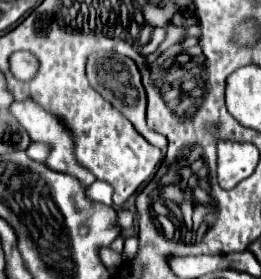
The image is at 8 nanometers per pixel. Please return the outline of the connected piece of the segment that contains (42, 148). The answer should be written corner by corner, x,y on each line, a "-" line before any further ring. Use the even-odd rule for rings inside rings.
32,142
32,144
28,146
28,150
26,150
26,154
28,154
32,160
36,160
36,162
44,162
46,156
48,156
48,152
50,152
50,148
48,148
46,144
38,144
38,142

